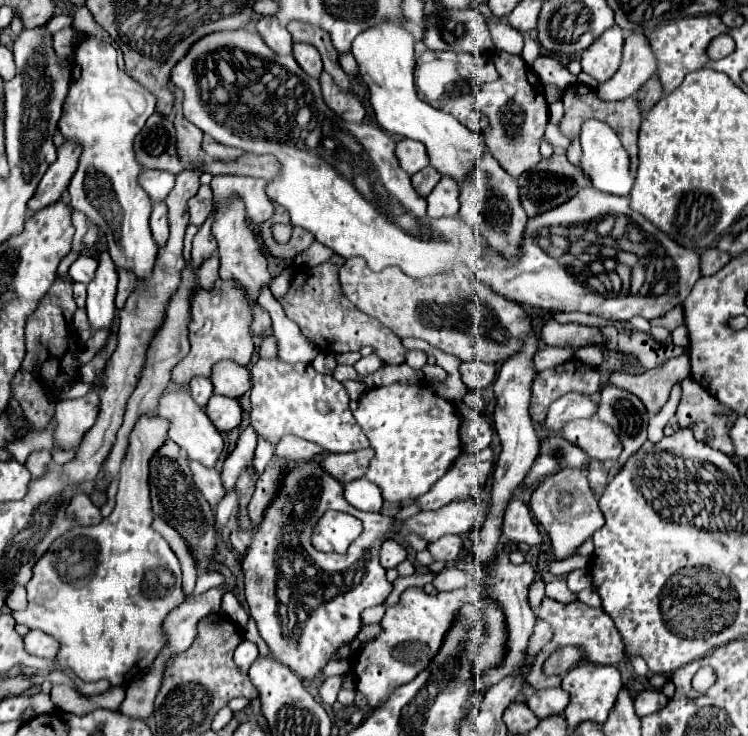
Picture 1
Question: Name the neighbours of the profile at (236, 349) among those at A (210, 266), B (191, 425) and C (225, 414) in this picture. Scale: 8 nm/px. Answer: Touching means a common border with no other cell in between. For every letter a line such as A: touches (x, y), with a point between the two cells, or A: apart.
A: touches (207, 289)
B: touches (180, 385)
C: apart

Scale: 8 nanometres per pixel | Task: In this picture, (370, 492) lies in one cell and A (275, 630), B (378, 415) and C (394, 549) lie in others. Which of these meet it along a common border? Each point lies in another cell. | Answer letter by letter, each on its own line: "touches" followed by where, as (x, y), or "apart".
A: touches (357, 507)
B: touches (378, 488)
C: apart

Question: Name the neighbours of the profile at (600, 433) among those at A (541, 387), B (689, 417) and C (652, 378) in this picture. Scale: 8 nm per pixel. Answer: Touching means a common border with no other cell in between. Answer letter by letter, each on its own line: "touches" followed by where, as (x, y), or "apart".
A: apart
B: apart
C: apart

